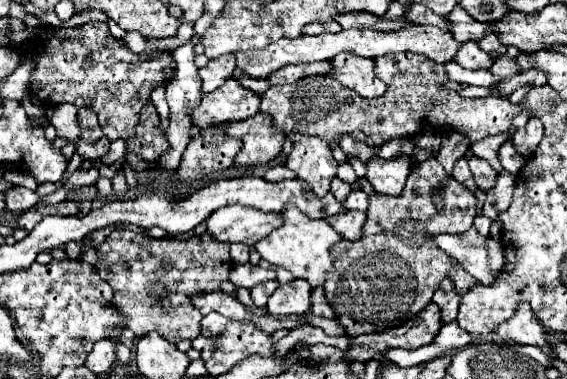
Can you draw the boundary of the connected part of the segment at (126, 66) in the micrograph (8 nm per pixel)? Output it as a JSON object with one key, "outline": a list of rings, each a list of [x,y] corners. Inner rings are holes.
{"outline":[[[88,22],[80,28],[50,28],[34,36],[32,42],[38,60],[30,74],[30,94],[42,104],[48,100],[52,106],[68,102],[76,108],[92,108],[110,140],[134,136],[140,110],[150,102],[156,86],[172,80],[164,70],[174,70],[176,66],[172,64],[172,54],[144,58],[130,52],[122,40],[112,38],[106,22]]]}

